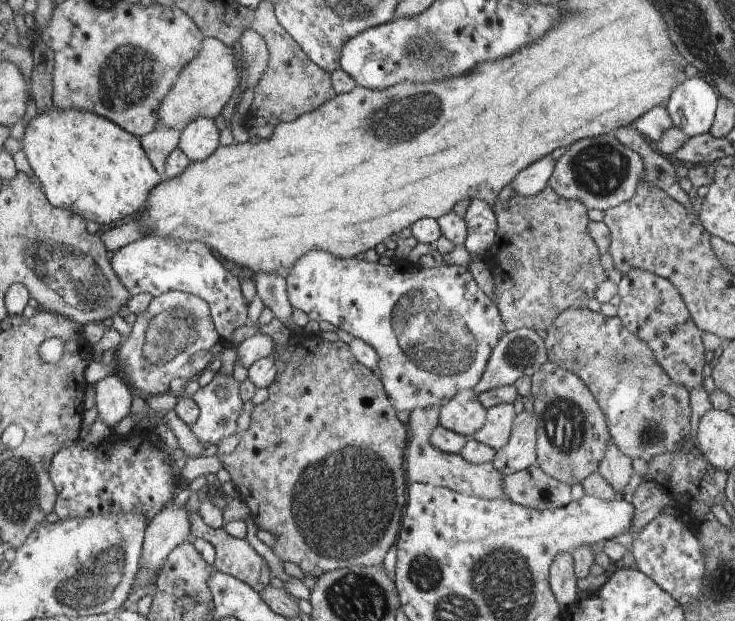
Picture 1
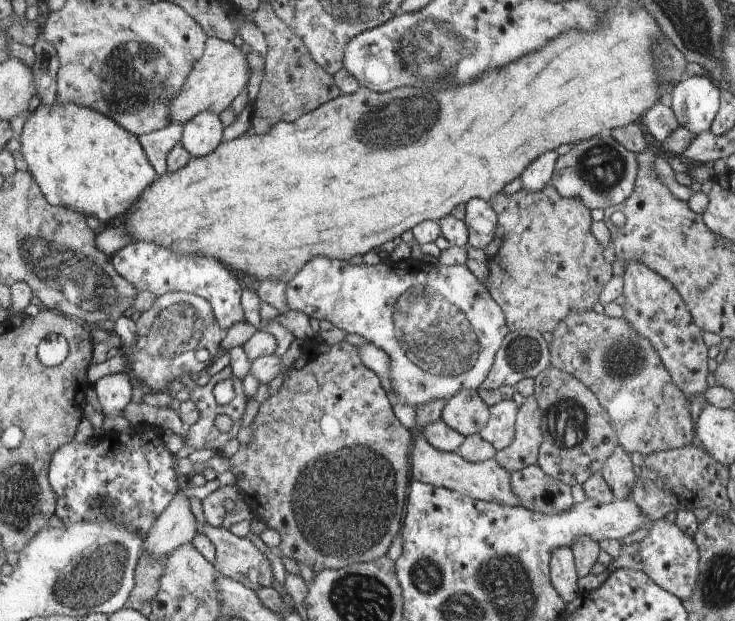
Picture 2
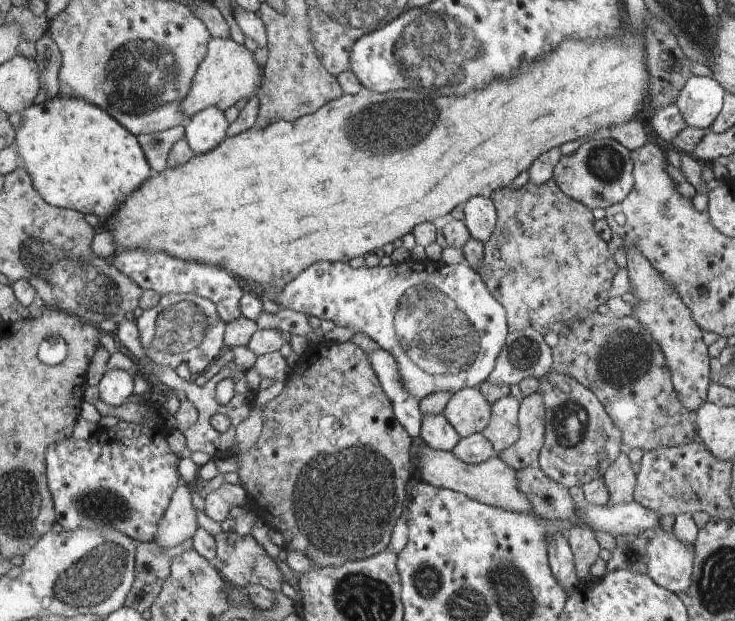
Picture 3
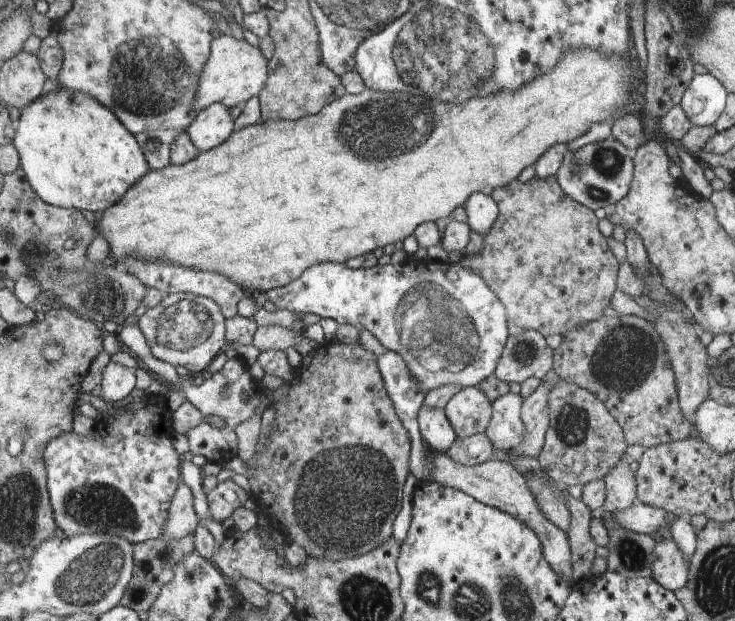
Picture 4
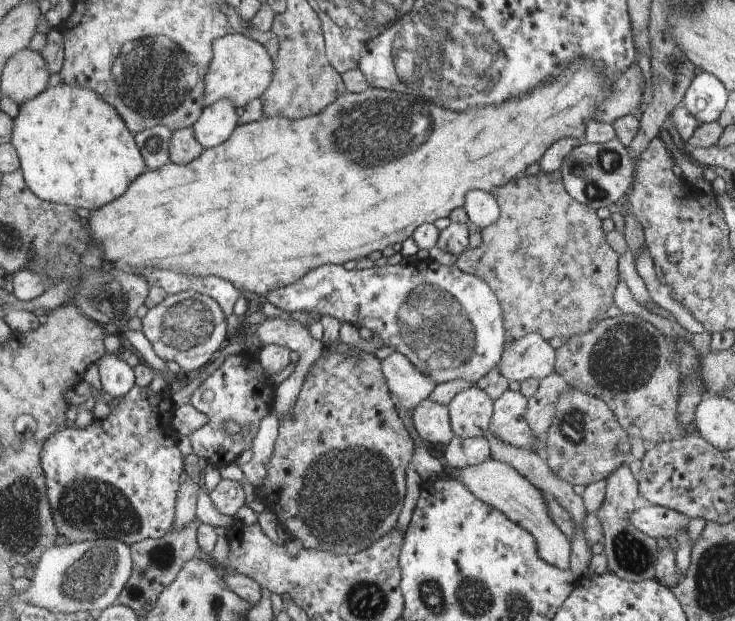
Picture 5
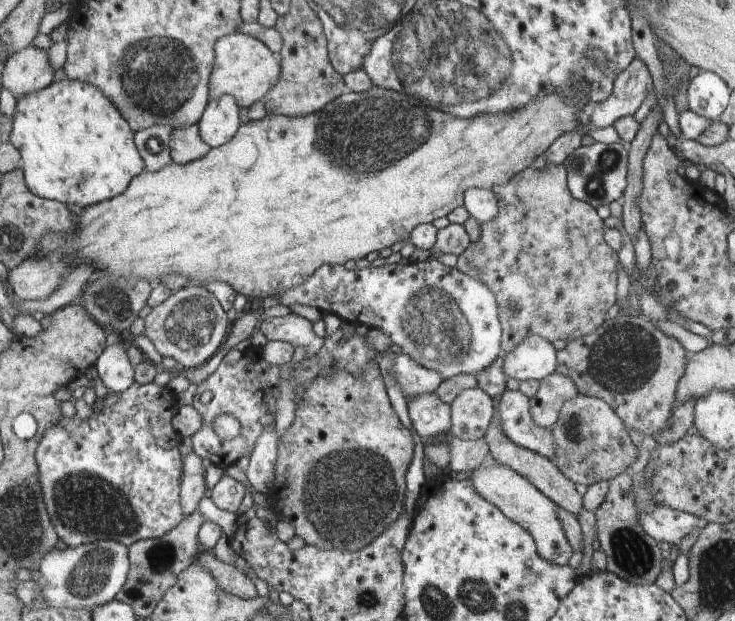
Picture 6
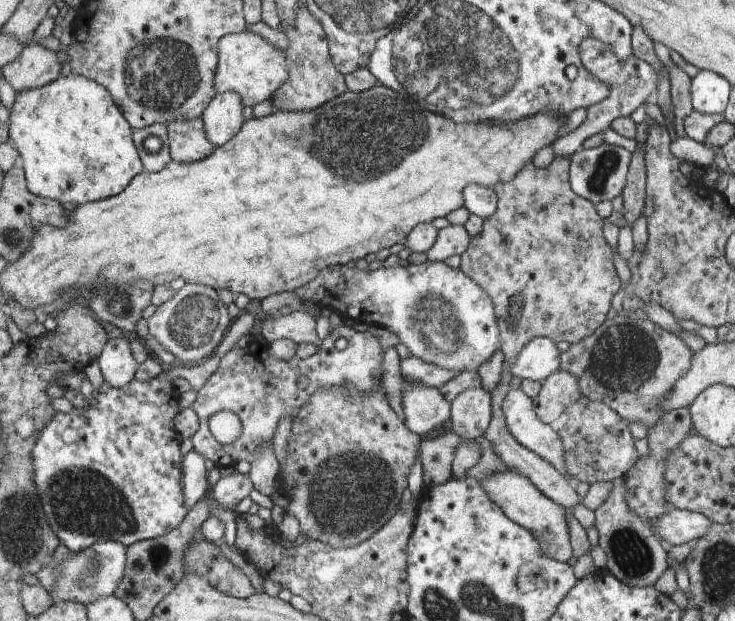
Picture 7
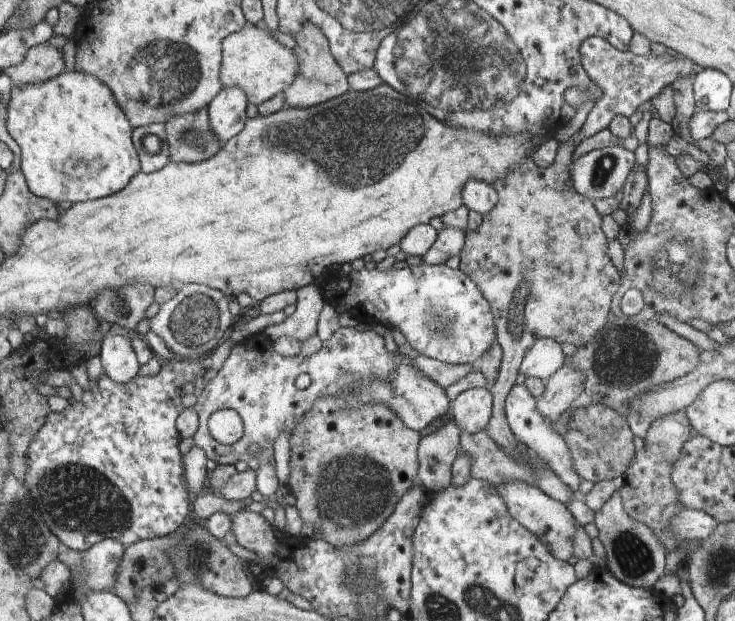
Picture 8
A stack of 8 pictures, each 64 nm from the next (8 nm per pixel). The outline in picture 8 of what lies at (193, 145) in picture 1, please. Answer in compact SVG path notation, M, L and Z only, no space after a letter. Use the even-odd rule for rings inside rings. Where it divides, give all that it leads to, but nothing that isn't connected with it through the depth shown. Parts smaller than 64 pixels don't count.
M223 88L207 106L211 128L220 141L239 135L246 122L246 93L242 88Z

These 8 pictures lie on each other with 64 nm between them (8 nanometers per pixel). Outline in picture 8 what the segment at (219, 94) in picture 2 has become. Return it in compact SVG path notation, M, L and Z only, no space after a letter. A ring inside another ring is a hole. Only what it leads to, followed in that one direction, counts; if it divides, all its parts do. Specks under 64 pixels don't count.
M247 23L242 30L223 39L221 82L223 88L242 88L254 106L280 97L283 90L295 82L299 74L299 58L293 50L284 47L266 30L264 25Z

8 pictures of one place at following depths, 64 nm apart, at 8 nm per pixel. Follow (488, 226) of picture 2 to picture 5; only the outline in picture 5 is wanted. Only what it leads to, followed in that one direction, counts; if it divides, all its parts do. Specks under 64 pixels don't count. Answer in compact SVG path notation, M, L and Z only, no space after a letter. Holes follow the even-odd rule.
M484 190L471 191L466 196L463 207L466 209L472 224L478 228L483 229L494 224L499 217L499 206L494 195Z

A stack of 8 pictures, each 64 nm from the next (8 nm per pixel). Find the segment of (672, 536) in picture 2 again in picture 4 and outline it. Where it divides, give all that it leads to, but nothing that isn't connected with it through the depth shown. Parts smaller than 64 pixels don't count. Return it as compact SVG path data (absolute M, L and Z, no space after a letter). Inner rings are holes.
M672 540L656 541L654 546L654 562L652 562L652 577L664 588L676 591L684 588L688 582L689 562L678 546Z

